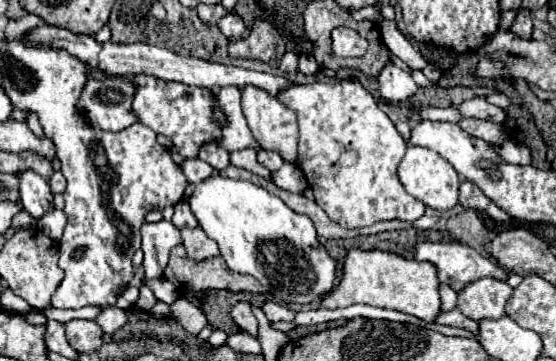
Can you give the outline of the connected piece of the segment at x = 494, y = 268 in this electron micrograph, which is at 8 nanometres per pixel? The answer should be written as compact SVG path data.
M419 242L415 260L435 264L439 268L441 284L451 286L455 292L485 276L497 280L505 280L509 276L509 272L461 242Z

